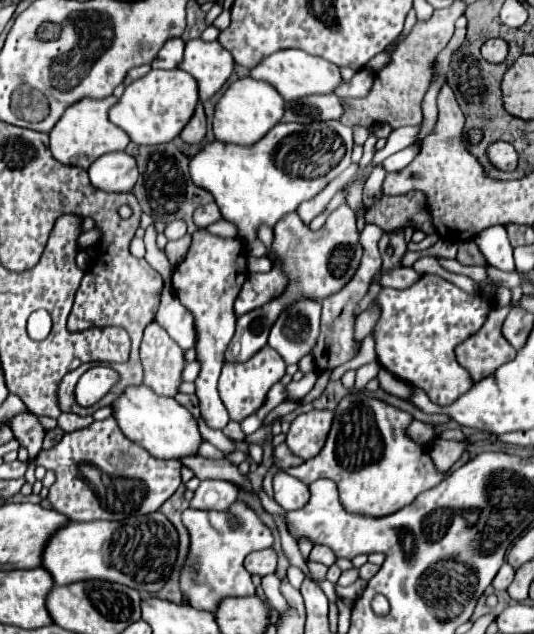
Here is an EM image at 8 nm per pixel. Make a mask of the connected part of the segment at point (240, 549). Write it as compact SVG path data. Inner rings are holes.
M237 502L237 508L231 506L227 512L201 512L189 508L183 512L183 526L189 530L189 554L179 572L179 590L193 608L215 614L223 598L255 594L251 574L245 570L243 560L255 550L269 548L273 536L251 508L243 502ZM229 514L237 516L237 530L231 526Z

